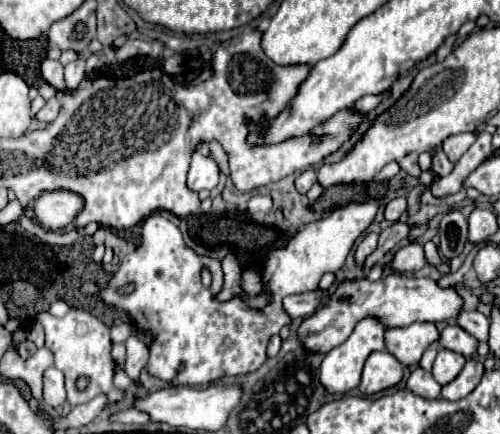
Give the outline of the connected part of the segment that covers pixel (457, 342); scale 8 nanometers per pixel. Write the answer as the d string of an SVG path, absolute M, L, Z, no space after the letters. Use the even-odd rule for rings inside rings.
M448 325L440 333L440 347L450 349L454 353L460 353L460 355L464 355L468 359L468 357L476 355L478 341L470 333L466 333L460 325Z

